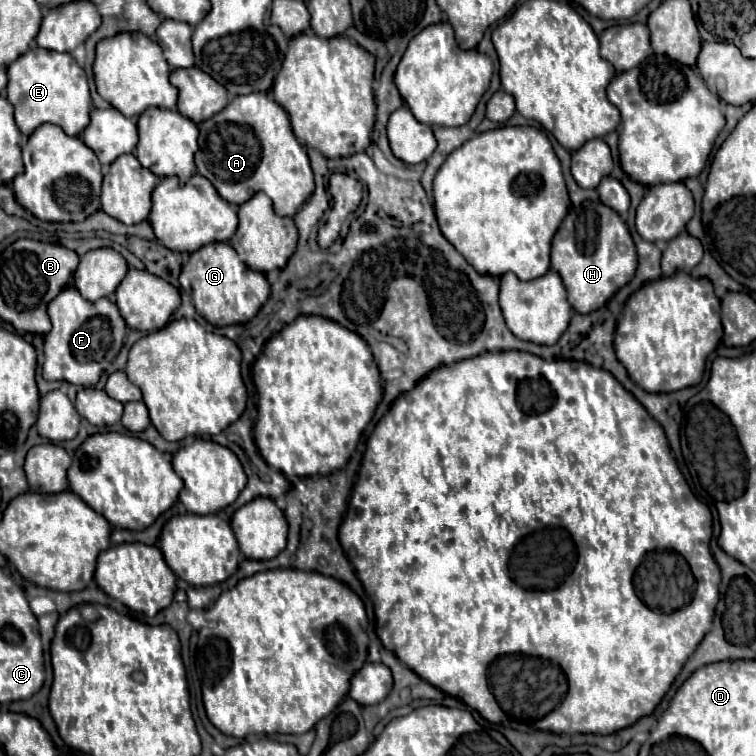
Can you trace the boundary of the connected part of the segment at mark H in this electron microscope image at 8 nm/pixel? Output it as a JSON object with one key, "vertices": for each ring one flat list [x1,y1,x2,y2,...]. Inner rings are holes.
{"vertices":[[585,201,577,207,573,207,567,213,567,217,563,219,563,223,557,229,553,243,551,243,551,269,555,269,561,275,563,287,567,289,567,299,577,313,589,313,589,311,605,305,619,287,623,287,627,281,631,281,635,267,637,267,637,253,635,253,635,245,633,245,627,225,615,211,611,211,611,207,607,207,599,201,597,203]]}

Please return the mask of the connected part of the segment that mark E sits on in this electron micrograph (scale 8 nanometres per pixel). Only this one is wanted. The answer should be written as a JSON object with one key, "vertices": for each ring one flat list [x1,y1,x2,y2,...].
{"vertices":[[33,47,27,53,23,53,11,67,7,69,7,99,15,107,15,123,21,129,21,133,31,135,41,123,53,123,59,125,67,135,79,135,87,123,89,123,89,111,93,107,91,95,89,95,89,85,85,71,77,65,77,61,69,53,59,53,59,51,47,51,41,47]]}

